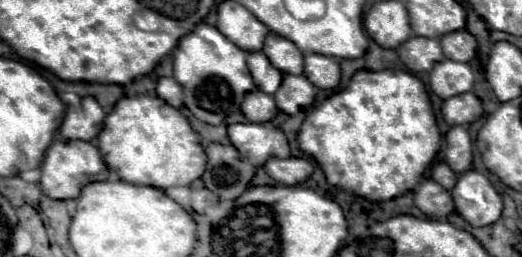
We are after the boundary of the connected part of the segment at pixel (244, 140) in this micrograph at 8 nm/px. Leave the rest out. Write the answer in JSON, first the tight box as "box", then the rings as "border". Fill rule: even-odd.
{"box":[230,124,290,166],"border":[[[230,124],[230,142],[254,166],[262,166],[268,158],[290,158],[290,146],[284,132],[276,126],[264,124]]]}

